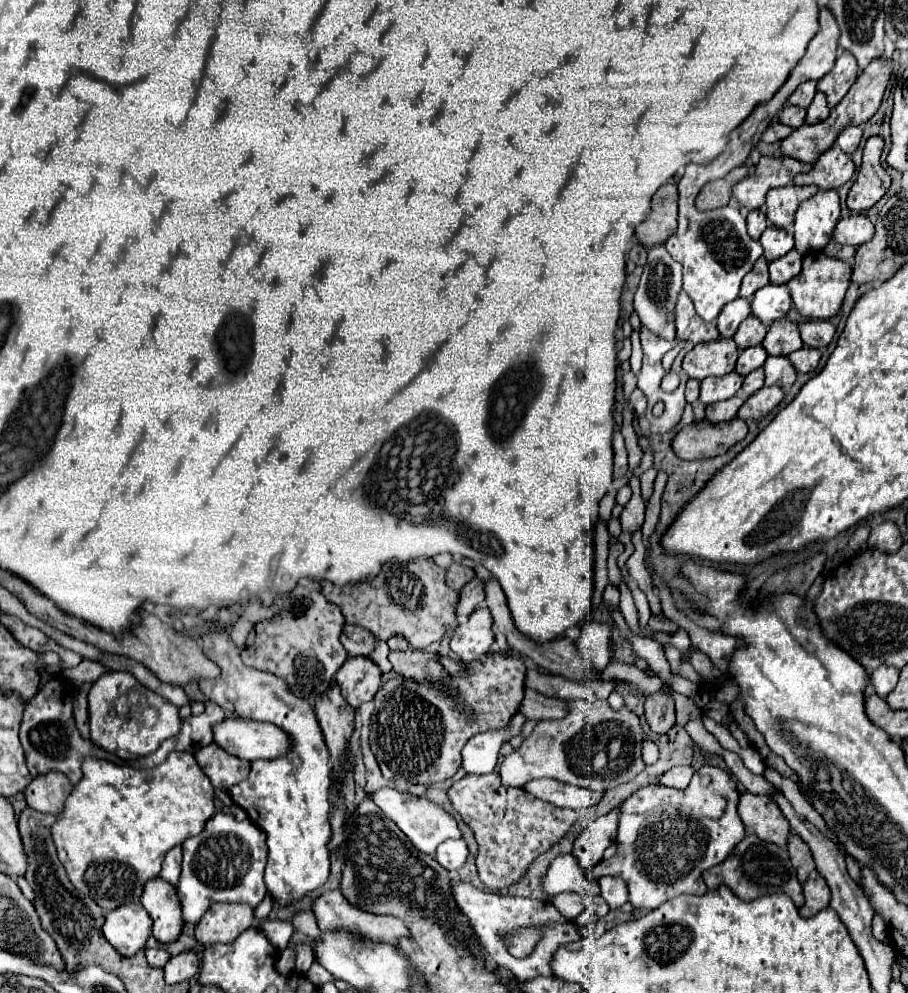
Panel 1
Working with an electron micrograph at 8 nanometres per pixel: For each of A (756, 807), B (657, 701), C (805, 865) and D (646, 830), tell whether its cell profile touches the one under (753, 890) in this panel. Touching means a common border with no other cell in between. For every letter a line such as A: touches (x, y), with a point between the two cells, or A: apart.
A: touches (765, 840)
B: apart
C: touches (793, 866)
D: touches (720, 863)

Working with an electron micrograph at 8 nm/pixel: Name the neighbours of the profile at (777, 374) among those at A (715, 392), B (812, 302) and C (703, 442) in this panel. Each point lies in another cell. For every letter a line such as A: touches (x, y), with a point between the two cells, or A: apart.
A: apart
B: apart
C: apart

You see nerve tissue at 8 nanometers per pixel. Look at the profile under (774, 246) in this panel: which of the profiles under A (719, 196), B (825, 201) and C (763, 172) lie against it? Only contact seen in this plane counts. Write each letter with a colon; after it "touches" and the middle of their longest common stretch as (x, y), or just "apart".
A: apart
B: touches (793, 239)
C: apart

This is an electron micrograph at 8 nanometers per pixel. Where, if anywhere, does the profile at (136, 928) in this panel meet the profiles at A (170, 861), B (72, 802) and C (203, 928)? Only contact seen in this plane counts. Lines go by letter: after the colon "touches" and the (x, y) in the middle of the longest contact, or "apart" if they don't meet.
A: apart
B: touches (122, 904)
C: apart

